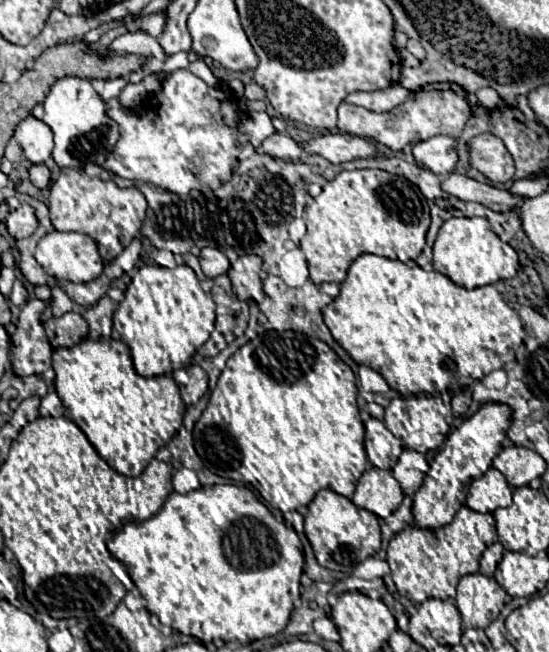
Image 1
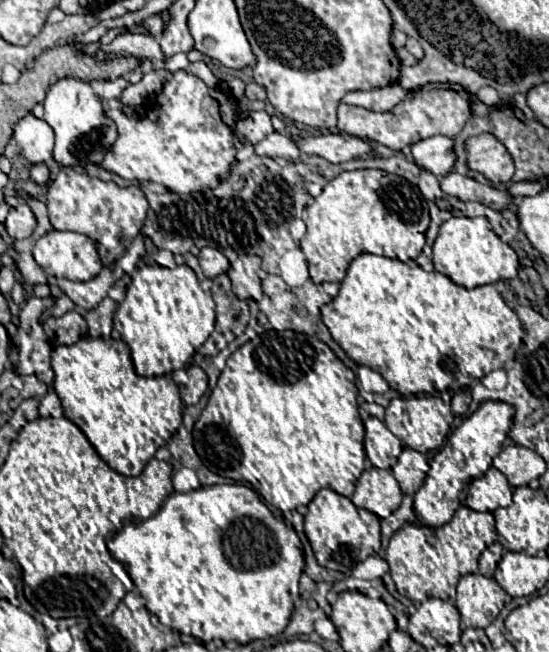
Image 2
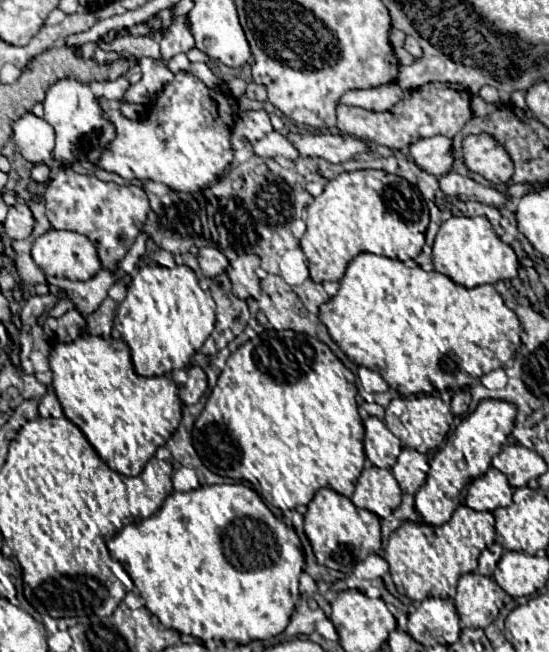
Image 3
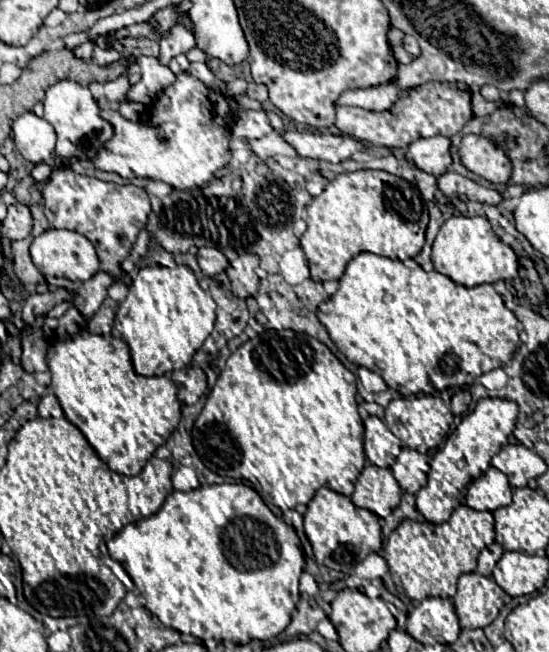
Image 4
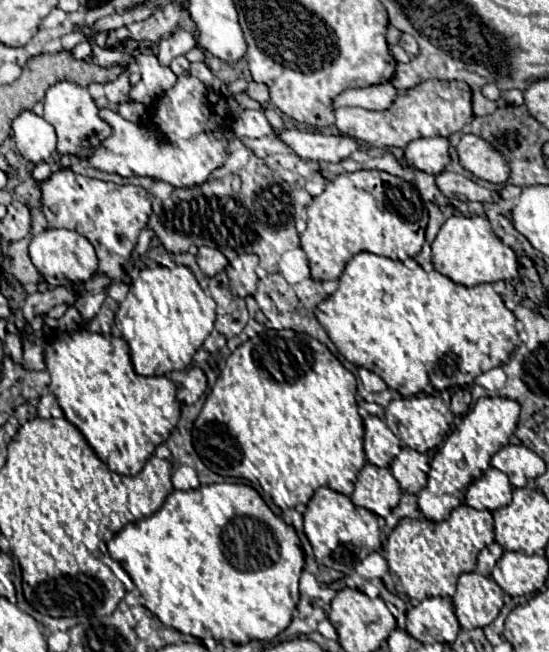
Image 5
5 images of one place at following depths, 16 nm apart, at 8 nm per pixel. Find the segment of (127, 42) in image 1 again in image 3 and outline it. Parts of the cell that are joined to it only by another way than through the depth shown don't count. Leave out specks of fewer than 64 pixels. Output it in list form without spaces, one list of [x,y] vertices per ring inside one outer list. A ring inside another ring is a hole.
[[[124,34],[124,36],[116,36],[106,50],[114,50],[118,54],[124,54],[124,56],[136,56],[136,58],[142,58],[142,56],[148,56],[148,58],[156,58],[160,60],[160,46],[154,38],[150,36],[132,36],[132,34]]]

